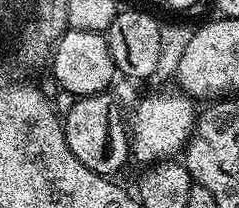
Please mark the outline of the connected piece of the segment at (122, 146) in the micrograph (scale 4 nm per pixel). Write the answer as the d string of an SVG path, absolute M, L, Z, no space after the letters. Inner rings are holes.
M107 92L95 93L89 97L77 97L73 106L63 114L64 138L90 171L100 173L103 177L112 177L130 159L130 133L126 121L120 118L120 109L116 101L108 97Z

